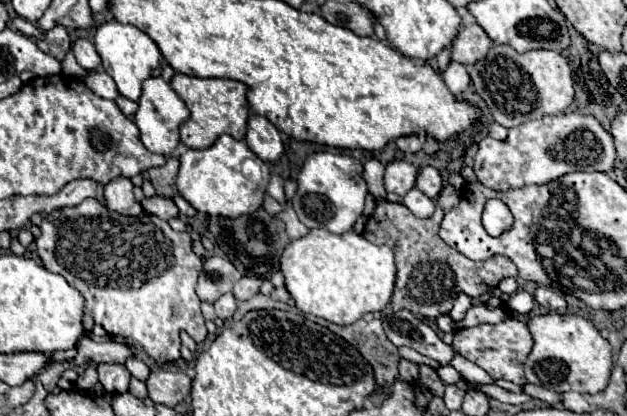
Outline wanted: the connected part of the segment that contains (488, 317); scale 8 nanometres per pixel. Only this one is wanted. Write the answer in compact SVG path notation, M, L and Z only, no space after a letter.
M473 304L467 310L465 318L455 324L455 328L471 328L471 326L477 326L477 324L497 324L497 322L501 322L505 318L507 318L507 312L503 308L487 310L485 304Z

